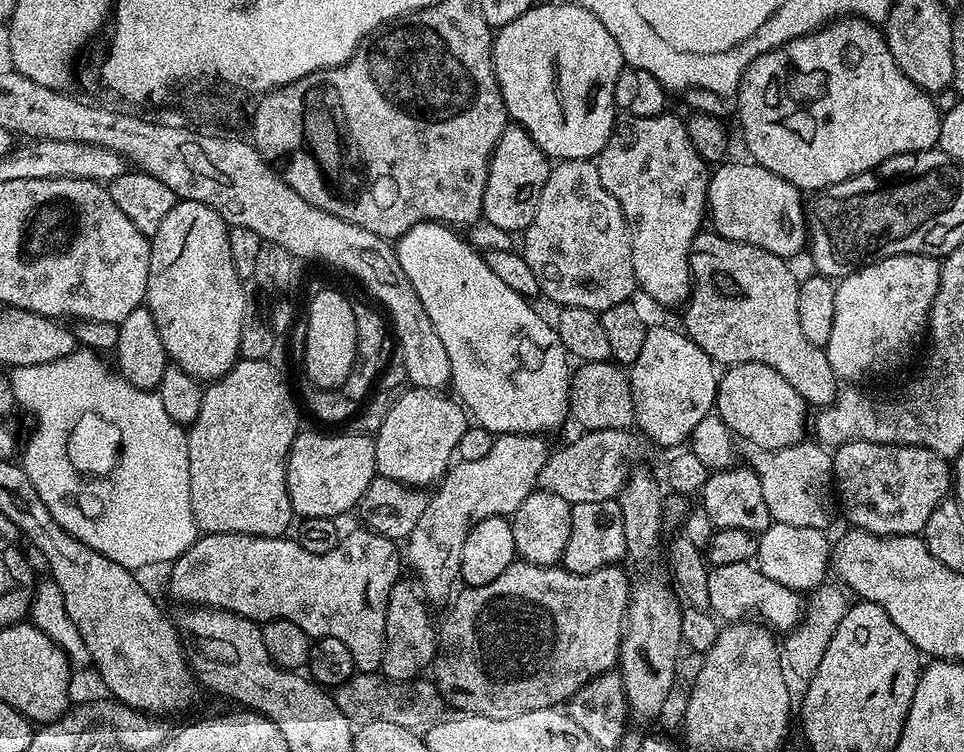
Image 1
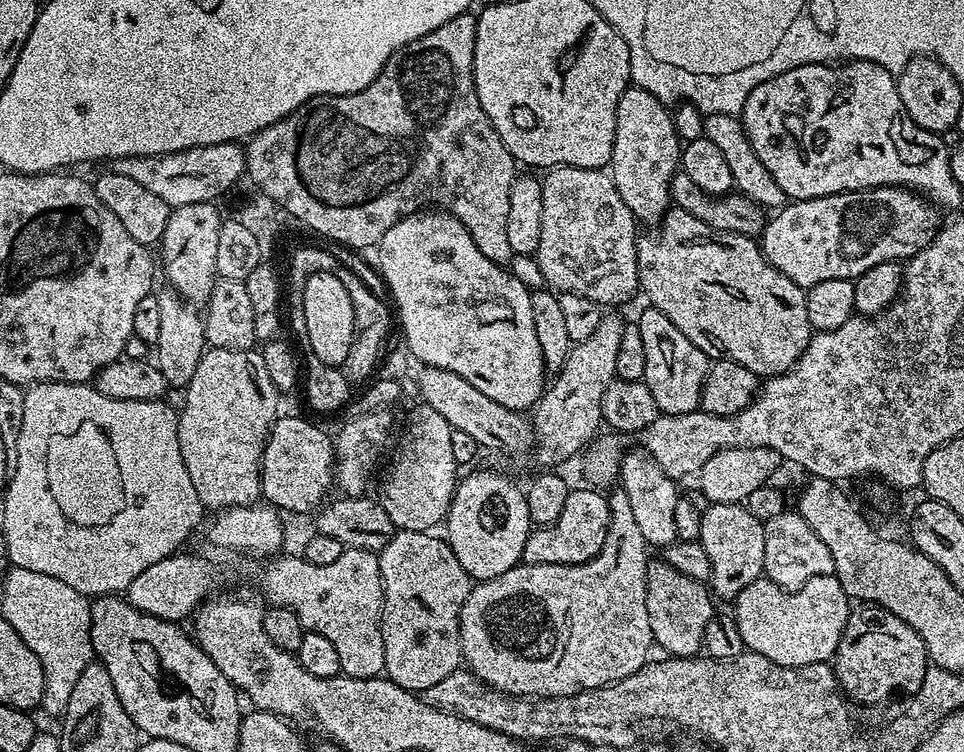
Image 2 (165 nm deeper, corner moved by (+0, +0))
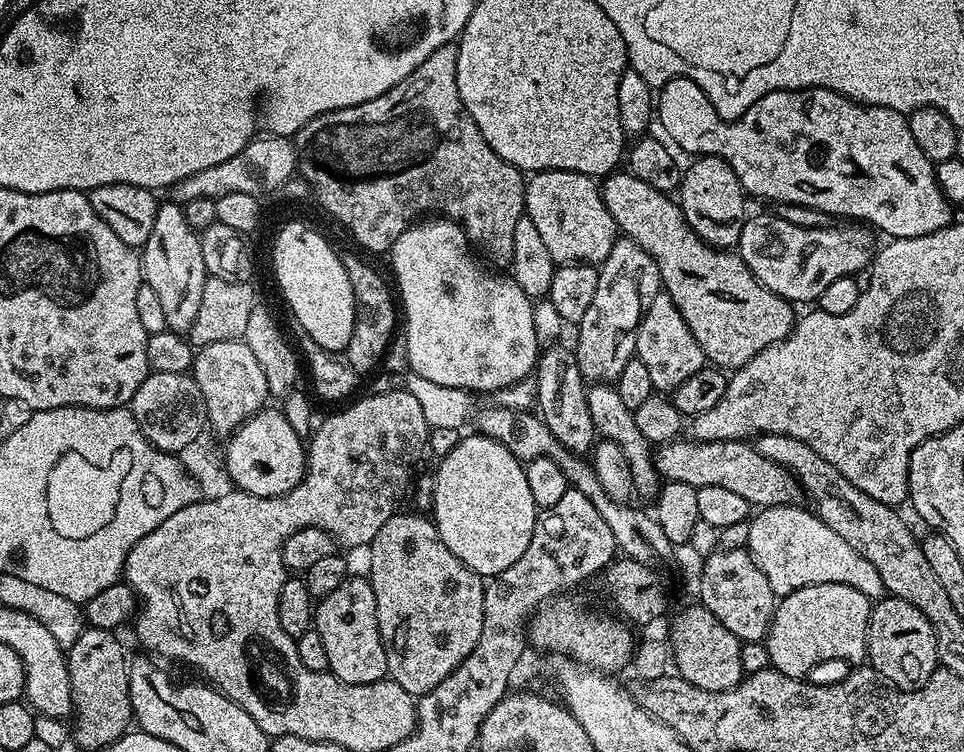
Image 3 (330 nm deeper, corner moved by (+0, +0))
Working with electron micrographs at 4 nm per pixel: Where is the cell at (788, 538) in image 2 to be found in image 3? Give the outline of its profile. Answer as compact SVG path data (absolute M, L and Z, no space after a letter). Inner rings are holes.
M779 504L761 508L748 520L747 549L754 558L758 570L766 574L770 590L777 598L788 596L802 586L818 586L834 582L842 586L854 586L861 594L873 602L885 595L882 574L878 569L858 554L826 522L822 522L815 511L794 504Z

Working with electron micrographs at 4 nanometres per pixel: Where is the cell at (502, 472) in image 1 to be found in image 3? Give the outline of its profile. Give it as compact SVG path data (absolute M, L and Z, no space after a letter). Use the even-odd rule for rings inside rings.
M617 239L608 257L599 265L598 290L594 290L590 307L575 329L574 351L585 381L615 382L618 379L626 362L636 355L636 328L645 307L661 290L660 271L654 258L632 240Z

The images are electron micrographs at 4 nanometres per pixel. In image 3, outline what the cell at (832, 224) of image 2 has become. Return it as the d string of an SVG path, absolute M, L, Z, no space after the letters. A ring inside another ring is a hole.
M752 216L745 219L742 230L740 231L740 242L738 245L738 254L746 262L746 266L774 294L778 294L789 302L795 302L797 305L804 304L807 300L812 302L819 301L822 290L830 286L843 276L855 277L856 272L863 273L871 265L874 255L872 248L872 236L874 232L871 227L865 226L860 222L844 222L841 228L829 226L827 228L807 228L798 226L791 219L783 220L780 216Z

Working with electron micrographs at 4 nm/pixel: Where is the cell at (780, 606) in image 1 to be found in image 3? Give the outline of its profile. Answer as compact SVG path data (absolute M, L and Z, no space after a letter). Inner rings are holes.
M834 582L802 586L802 590L794 590L788 596L779 597L766 637L769 665L795 680L805 679L811 668L828 664L831 660L845 660L848 666L863 665L868 655L868 623L872 606L873 601L868 600L866 594L854 590L854 586L842 586Z

